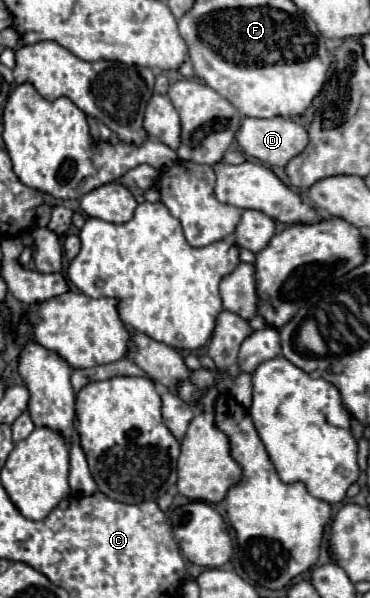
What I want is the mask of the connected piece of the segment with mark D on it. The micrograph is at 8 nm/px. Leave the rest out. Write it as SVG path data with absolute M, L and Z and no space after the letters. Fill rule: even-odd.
M243 118L239 134L237 134L237 142L247 156L253 156L261 162L283 168L287 166L291 158L299 156L307 148L309 134L301 124L289 118L269 118L269 120L267 118Z

